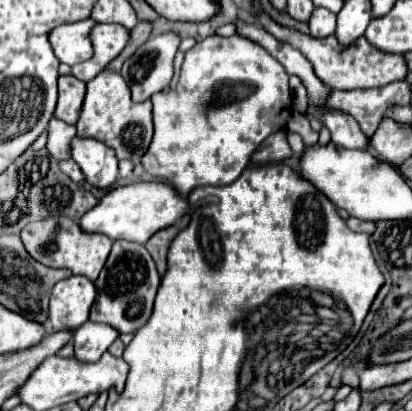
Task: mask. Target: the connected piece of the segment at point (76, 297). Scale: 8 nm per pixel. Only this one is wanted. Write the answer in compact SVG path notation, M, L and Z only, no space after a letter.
M70 276L60 280L50 296L50 324L54 332L76 330L88 320L94 304L96 288L86 276Z

